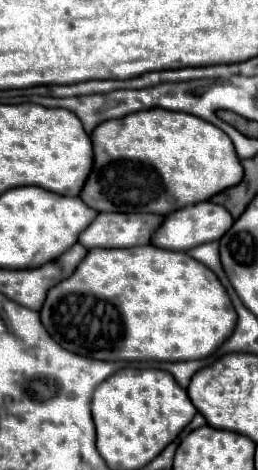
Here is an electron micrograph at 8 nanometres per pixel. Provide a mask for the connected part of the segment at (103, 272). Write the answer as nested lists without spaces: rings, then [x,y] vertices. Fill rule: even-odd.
[[[141,245],[141,247],[131,247],[131,249],[91,249],[85,255],[85,259],[79,263],[79,267],[75,269],[75,273],[71,277],[63,279],[61,283],[57,283],[55,287],[49,289],[47,299],[41,307],[41,323],[47,329],[47,333],[63,349],[67,349],[71,353],[77,353],[77,355],[91,357],[91,359],[101,359],[101,361],[147,361],[147,359],[187,361],[187,359],[203,359],[203,357],[217,351],[217,347],[235,329],[235,309],[231,307],[231,299],[229,299],[225,287],[219,283],[215,273],[211,273],[207,267],[203,267],[203,263],[191,259],[183,251],[167,251],[167,249],[159,249],[159,247],[153,247],[153,245]]]

